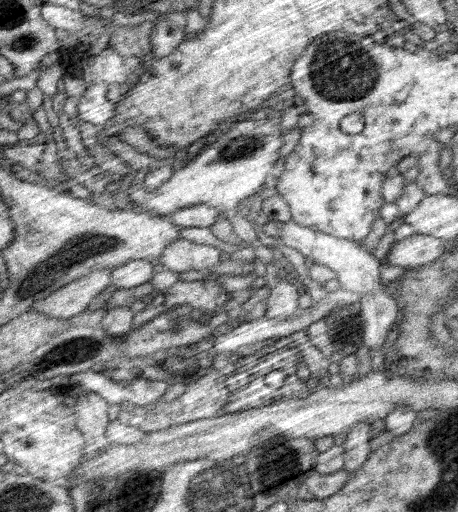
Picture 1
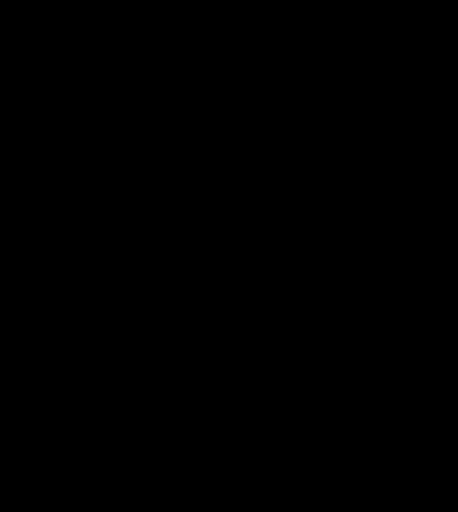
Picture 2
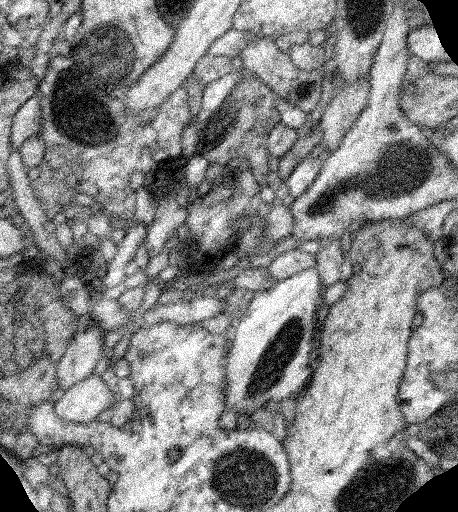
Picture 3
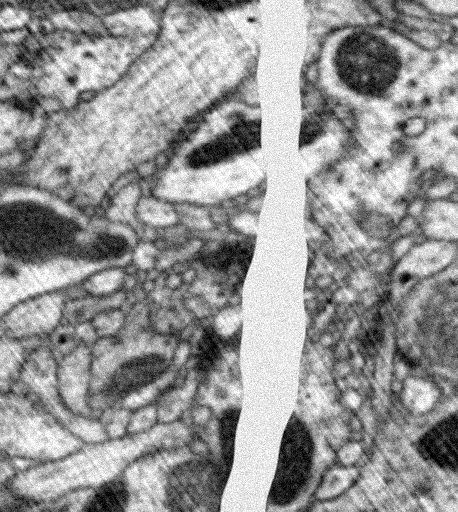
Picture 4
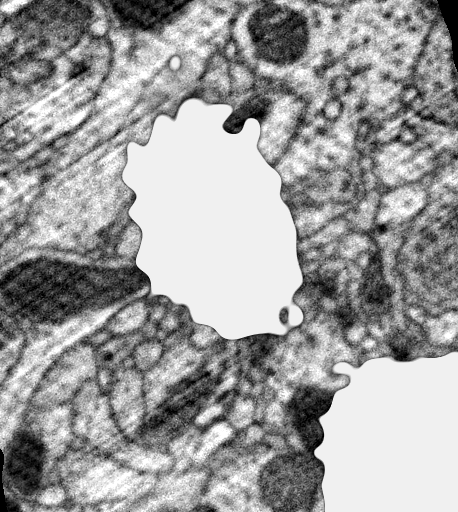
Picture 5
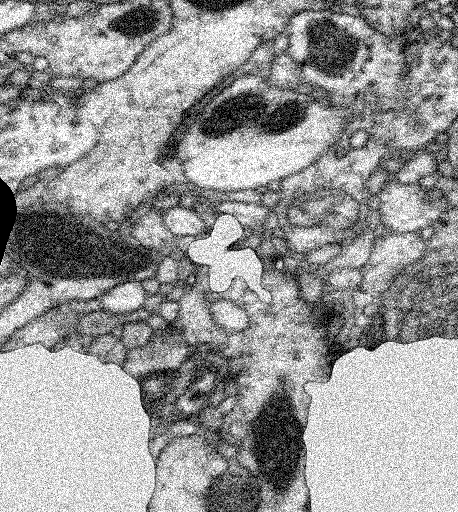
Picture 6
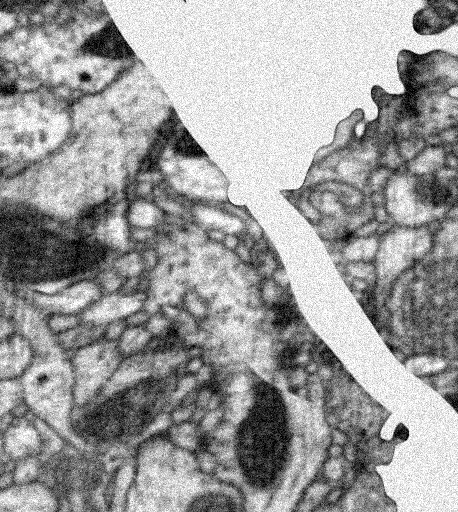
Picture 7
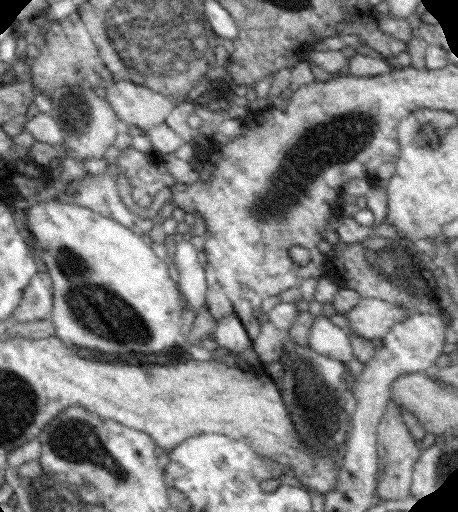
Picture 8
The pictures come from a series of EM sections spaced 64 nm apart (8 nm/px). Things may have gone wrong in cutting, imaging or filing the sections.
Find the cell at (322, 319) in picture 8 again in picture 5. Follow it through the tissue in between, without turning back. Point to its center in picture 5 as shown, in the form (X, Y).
(133, 317)

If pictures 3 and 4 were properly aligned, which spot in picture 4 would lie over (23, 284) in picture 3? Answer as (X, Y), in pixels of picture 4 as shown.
(422, 350)

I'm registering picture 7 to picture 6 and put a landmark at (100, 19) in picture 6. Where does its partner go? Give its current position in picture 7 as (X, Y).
(81, 34)

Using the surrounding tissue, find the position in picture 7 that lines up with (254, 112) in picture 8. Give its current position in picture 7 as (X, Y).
(298, 369)

